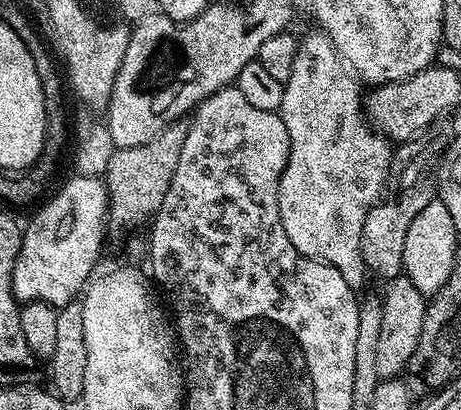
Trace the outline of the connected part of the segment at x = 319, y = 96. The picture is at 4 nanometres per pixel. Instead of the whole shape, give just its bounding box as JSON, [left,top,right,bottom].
[278,34,380,292]

